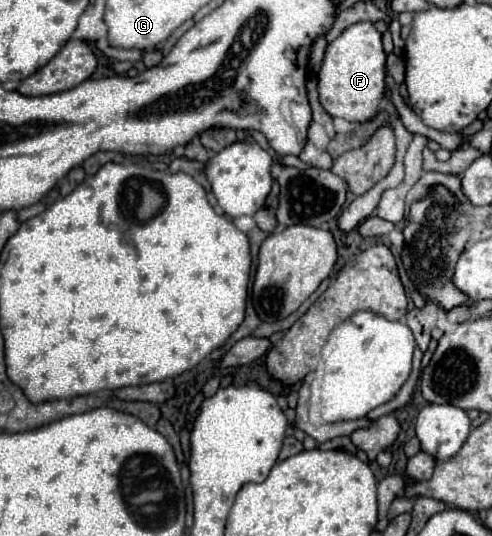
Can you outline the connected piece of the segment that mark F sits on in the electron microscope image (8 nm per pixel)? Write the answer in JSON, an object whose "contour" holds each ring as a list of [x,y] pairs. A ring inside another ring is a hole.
{"contour":[[[370,21],[354,23],[326,47],[324,61],[318,71],[320,103],[332,117],[342,117],[346,121],[358,123],[370,121],[370,117],[378,113],[378,105],[384,97],[384,79],[386,53],[382,49],[382,35]]]}

